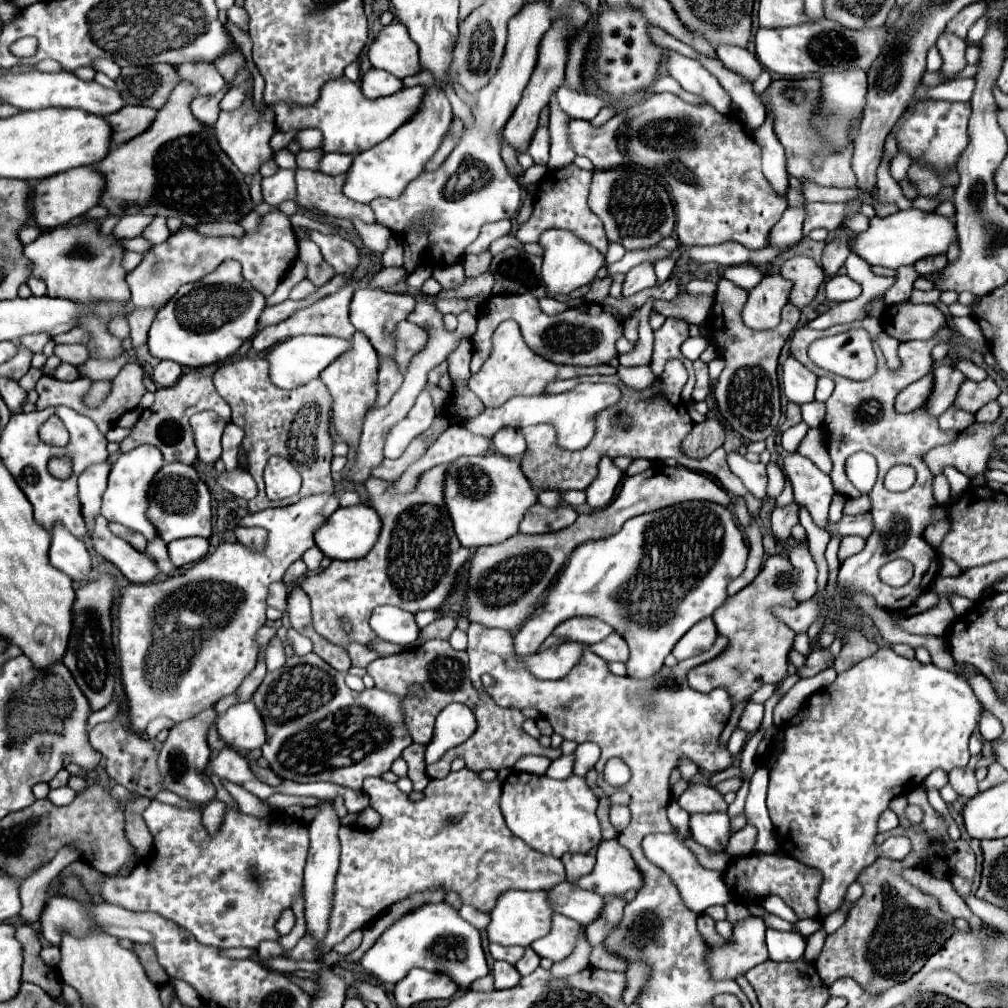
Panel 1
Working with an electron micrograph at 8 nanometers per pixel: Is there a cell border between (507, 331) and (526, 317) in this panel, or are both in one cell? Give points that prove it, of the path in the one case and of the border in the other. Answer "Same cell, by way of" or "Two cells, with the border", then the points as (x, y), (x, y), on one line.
Two cells, with the border (484, 363), (490, 357), (493, 331), (503, 321), (511, 319), (518, 323), (528, 348), (538, 354), (538, 356), (541, 356)

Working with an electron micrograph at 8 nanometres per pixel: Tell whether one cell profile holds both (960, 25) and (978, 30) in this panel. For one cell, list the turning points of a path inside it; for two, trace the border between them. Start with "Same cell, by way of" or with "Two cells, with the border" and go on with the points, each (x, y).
Two cells, with the border (965, 39), (967, 38), (970, 28), (972, 28), (972, 26), (983, 15), (985, 15)

